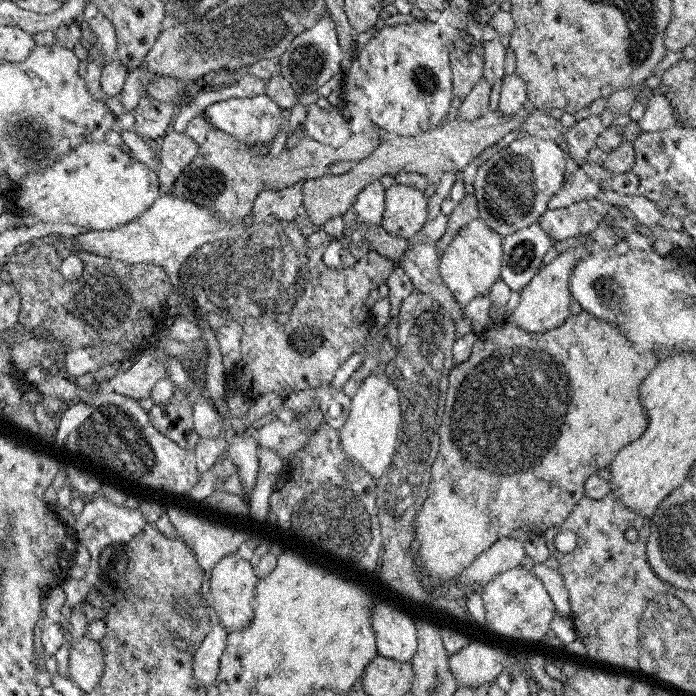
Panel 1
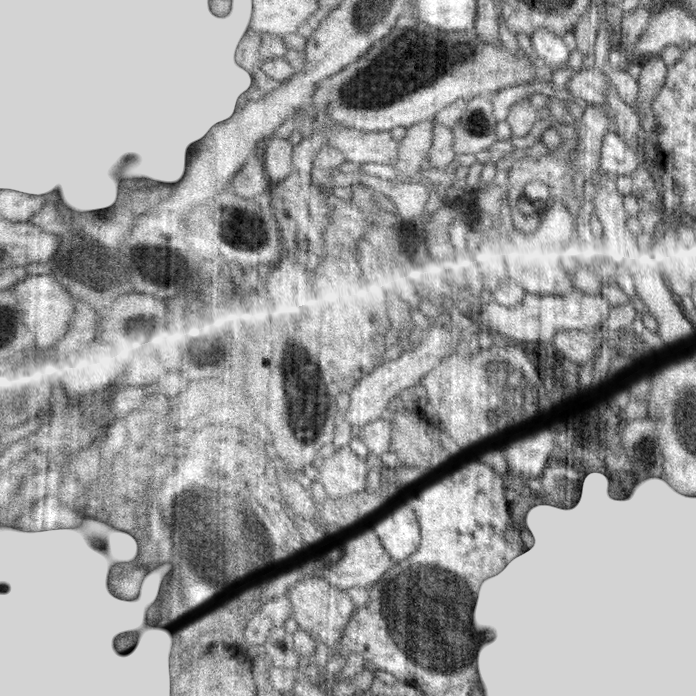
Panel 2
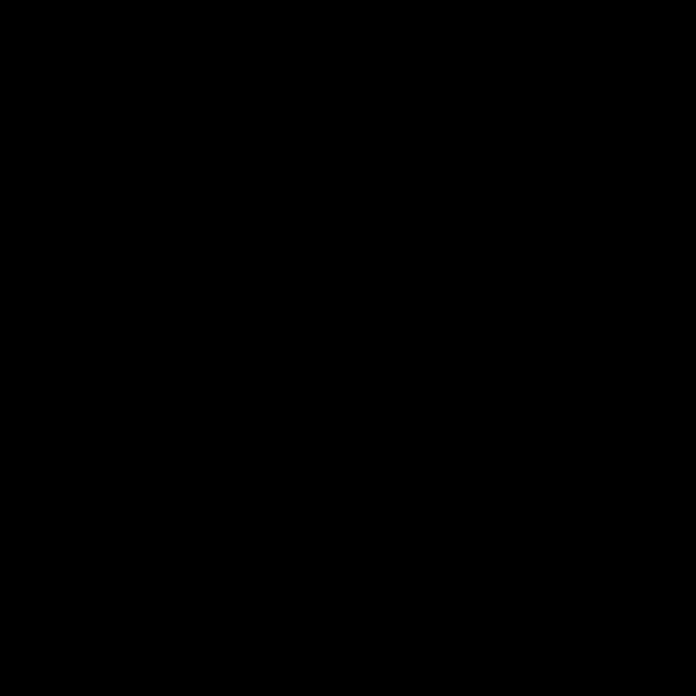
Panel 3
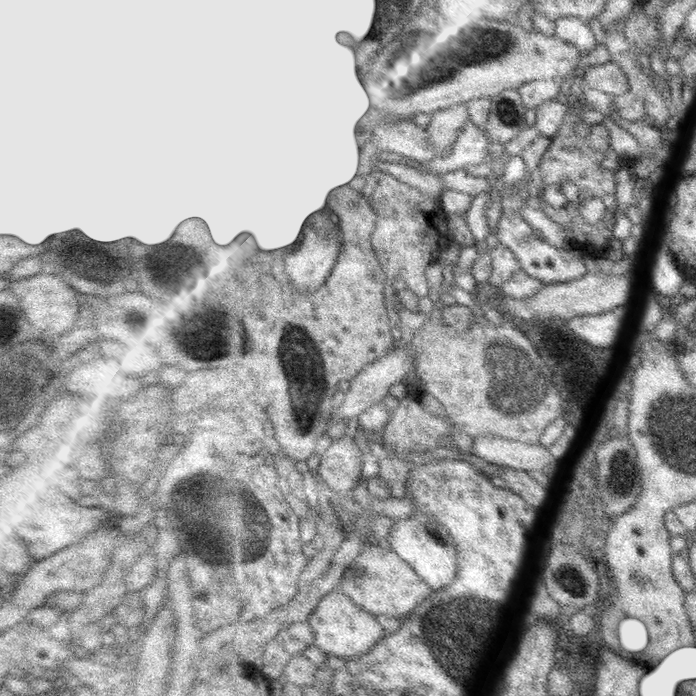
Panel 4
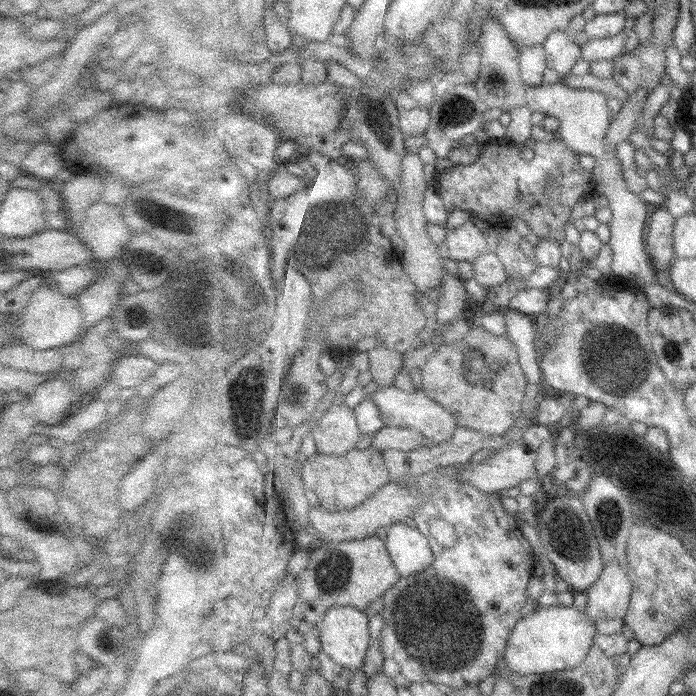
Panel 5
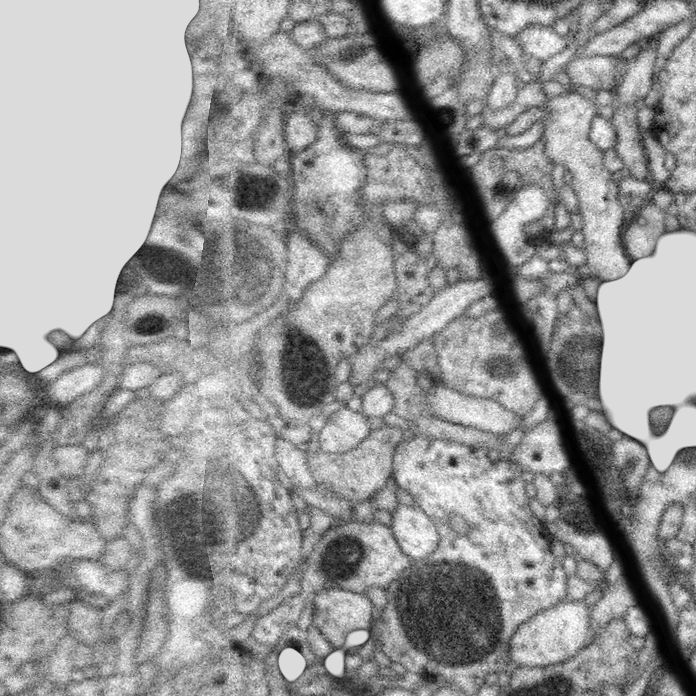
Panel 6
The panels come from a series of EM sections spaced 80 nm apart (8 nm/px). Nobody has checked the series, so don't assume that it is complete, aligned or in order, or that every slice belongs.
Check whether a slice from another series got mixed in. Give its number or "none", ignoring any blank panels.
1

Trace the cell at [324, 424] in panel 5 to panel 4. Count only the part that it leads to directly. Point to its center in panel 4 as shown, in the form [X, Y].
[340, 467]

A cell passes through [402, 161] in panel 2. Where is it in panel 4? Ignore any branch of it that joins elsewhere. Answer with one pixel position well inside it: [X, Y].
[446, 126]

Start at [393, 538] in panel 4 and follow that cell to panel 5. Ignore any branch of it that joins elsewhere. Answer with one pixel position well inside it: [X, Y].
[411, 550]

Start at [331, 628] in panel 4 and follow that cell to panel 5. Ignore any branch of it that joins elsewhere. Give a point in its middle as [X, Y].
[345, 634]

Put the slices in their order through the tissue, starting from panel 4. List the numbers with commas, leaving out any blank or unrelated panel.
4, 2, 6, 5

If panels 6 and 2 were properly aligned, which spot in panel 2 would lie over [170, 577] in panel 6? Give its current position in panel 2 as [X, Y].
[181, 577]

